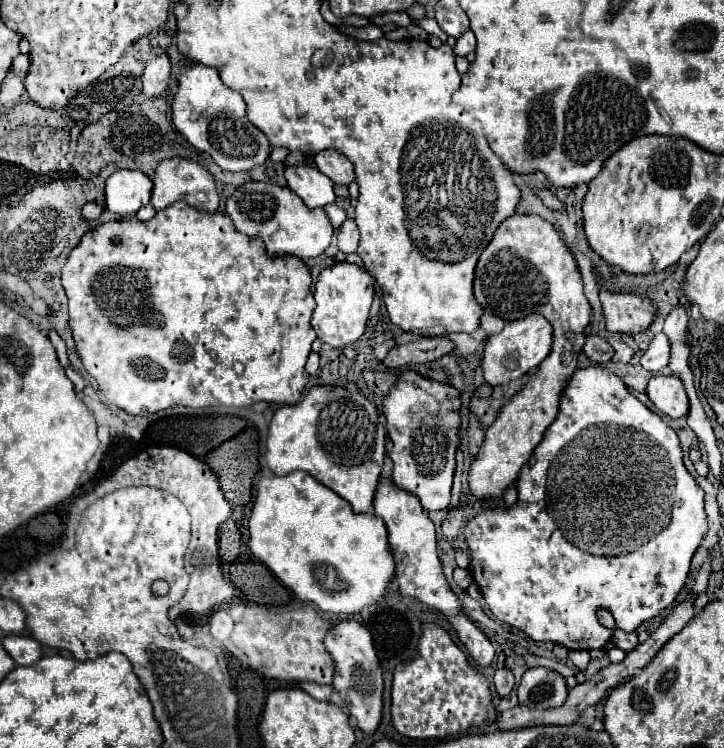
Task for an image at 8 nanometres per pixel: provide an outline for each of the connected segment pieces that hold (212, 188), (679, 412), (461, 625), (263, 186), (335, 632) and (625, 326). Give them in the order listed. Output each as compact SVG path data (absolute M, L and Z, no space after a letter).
M188 158L164 160L162 164L158 164L152 180L154 180L154 190L152 190L150 204L156 210L164 210L166 206L170 206L178 200L186 200L190 206L194 206L198 210L208 210L208 212L218 210L220 196L218 196L218 190L216 190L216 182L214 182L212 174L202 164L198 164L194 160L188 160Z
M654 376L646 392L654 406L670 418L682 418L690 410L684 384L678 376Z
M386 476L380 478L376 496L374 496L374 512L384 520L390 536L390 548L394 550L392 556L396 560L396 582L404 596L414 596L424 604L436 608L452 626L460 642L466 646L468 654L476 660L478 666L488 666L494 658L494 648L490 640L482 634L482 630L464 614L464 606L458 594L452 592L450 584L444 578L442 564L438 558L438 544L436 544L436 528L432 520L426 516L418 496L396 488L394 482Z
M246 182L226 202L226 214L234 220L238 232L256 236L266 244L270 256L298 256L302 260L322 254L332 240L334 228L324 208L306 208L290 190L268 182Z
M344 620L336 624L326 640L324 640L328 652L336 660L336 673L333 678L333 686L342 698L348 702L350 714L356 718L358 728L362 732L376 732L380 720L382 720L382 692L384 692L384 676L380 668L380 660L376 656L372 636L370 632L354 622L354 620Z
M600 286L600 302L604 308L606 330L620 334L642 334L654 322L656 306L650 298L638 294L616 294Z

